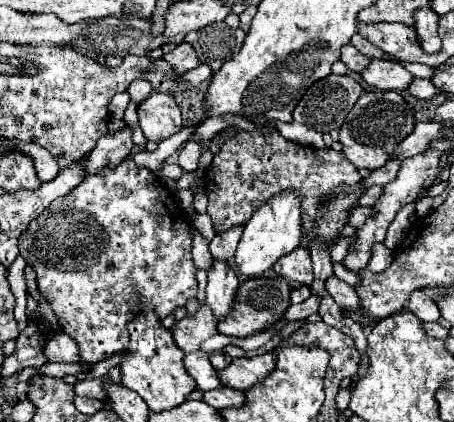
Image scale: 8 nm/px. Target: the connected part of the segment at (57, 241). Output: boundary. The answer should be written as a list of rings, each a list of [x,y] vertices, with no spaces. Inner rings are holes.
[[[124,158],[118,166],[88,176],[70,194],[56,198],[20,236],[20,256],[34,268],[40,294],[52,304],[66,334],[78,342],[80,356],[86,362],[100,362],[104,356],[116,354],[128,344],[126,326],[138,314],[140,304],[150,304],[160,318],[166,318],[178,306],[184,306],[188,298],[196,296],[198,282],[190,254],[190,224],[166,200],[174,200],[174,196],[162,188],[162,182],[148,168],[140,168],[132,158]],[[54,264],[88,264],[88,268],[64,272],[54,268]]]

